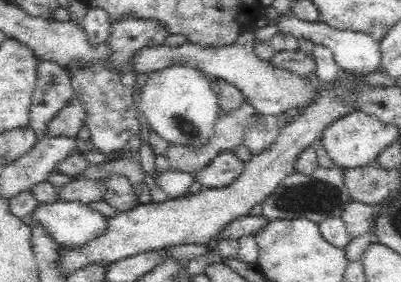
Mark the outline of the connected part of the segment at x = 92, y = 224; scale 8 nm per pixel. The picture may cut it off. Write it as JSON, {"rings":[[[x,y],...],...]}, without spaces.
{"rings":[[[59,197],[56,202],[50,204],[40,203],[34,209],[32,217],[44,223],[55,241],[58,241],[65,250],[80,250],[108,232],[109,217],[105,216],[101,211],[93,209],[89,203],[83,203],[78,199]]]}

